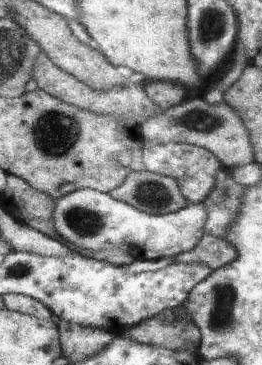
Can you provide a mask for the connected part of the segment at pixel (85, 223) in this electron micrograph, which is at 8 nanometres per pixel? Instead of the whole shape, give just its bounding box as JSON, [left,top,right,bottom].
[52,188,208,260]

